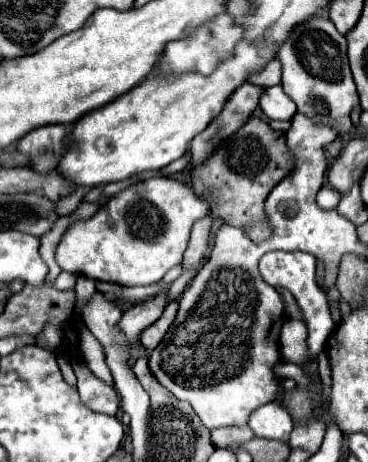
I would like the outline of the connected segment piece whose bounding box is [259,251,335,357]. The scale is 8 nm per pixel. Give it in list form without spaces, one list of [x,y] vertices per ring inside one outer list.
[[[273,251],[266,253],[259,261],[259,270],[263,279],[273,287],[281,285],[293,293],[297,299],[299,311],[303,315],[303,321],[307,325],[307,347],[313,357],[317,357],[323,351],[323,345],[327,337],[331,335],[331,329],[335,323],[331,323],[331,313],[327,305],[325,293],[315,283],[315,257],[307,253],[283,253],[283,251]]]

